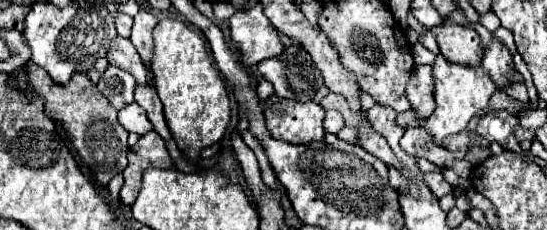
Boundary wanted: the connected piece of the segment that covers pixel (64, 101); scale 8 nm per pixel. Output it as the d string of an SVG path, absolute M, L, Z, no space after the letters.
M27 64L21 70L27 74L27 86L47 102L45 114L51 120L57 118L63 124L81 160L93 168L97 182L103 186L109 184L109 180L127 166L127 152L129 152L127 144L129 132L121 128L117 120L117 110L113 110L109 100L101 96L97 86L89 80L87 72L77 72L77 76L73 76L69 84L53 84L53 80L49 80L49 74L43 68L37 68L35 64Z

